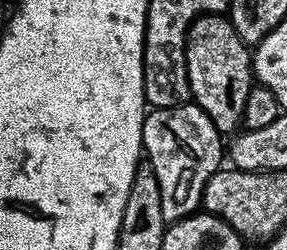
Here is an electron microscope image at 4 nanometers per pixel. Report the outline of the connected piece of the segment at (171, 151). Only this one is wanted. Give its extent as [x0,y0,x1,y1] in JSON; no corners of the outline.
[141,102,223,221]

